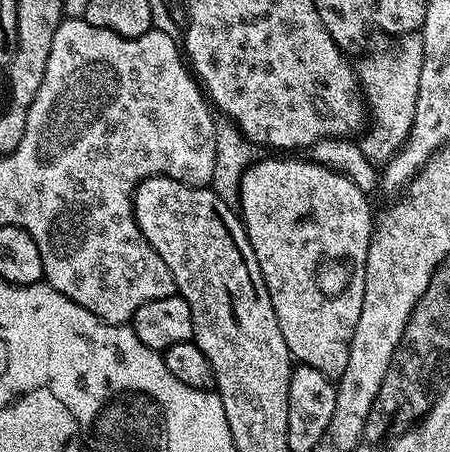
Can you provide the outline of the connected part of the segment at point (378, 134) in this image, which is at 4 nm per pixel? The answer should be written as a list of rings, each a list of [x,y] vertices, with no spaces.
[[[416,33],[400,35],[396,41],[389,36],[380,40],[382,42],[375,43],[373,51],[355,66],[357,81],[361,83],[361,93],[365,95],[367,114],[371,119],[371,128],[360,135],[359,145],[363,156],[367,156],[367,160],[371,160],[378,168],[384,167],[401,151],[402,144],[411,132],[411,124],[415,120],[415,100],[419,96],[419,72],[423,68],[423,44]]]

